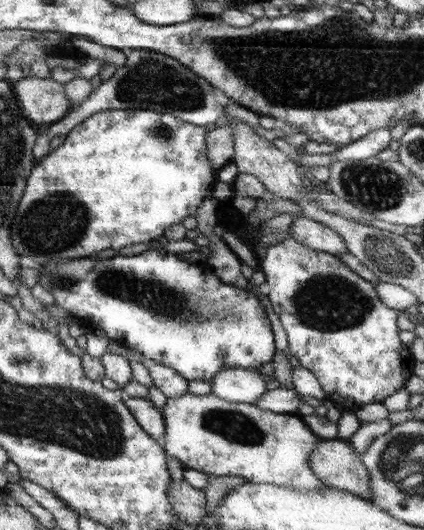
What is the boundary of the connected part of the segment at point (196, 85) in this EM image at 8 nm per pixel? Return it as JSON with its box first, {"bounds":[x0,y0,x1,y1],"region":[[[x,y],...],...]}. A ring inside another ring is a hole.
{"bounds":[33,49,224,159],"region":[[[130,49],[126,51],[126,63],[119,67],[111,80],[102,81],[83,103],[70,108],[65,118],[41,129],[33,153],[40,159],[49,153],[49,143],[57,135],[68,134],[79,123],[94,113],[108,109],[149,109],[157,113],[170,113],[187,123],[204,126],[215,123],[224,116],[223,102],[217,90],[205,79],[197,76],[175,58],[153,50]]]}

